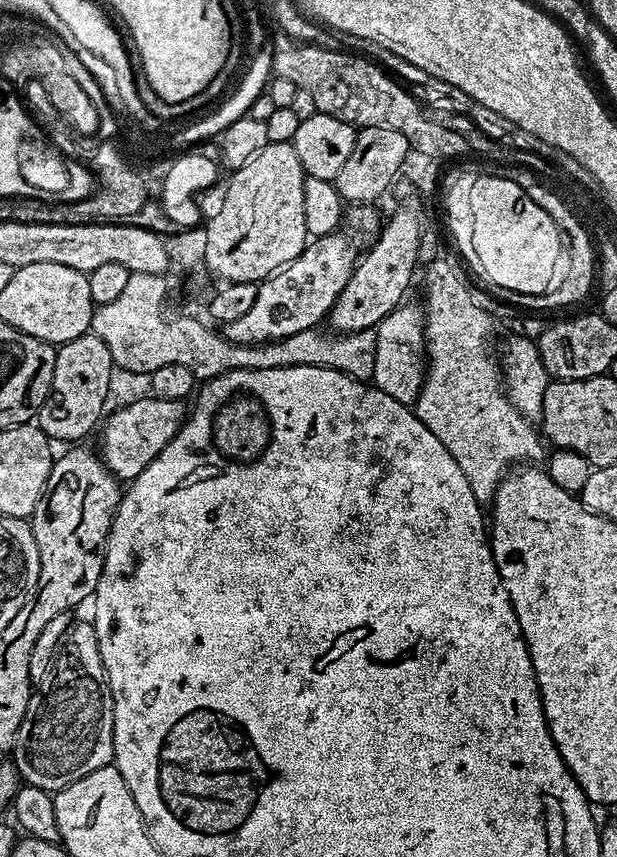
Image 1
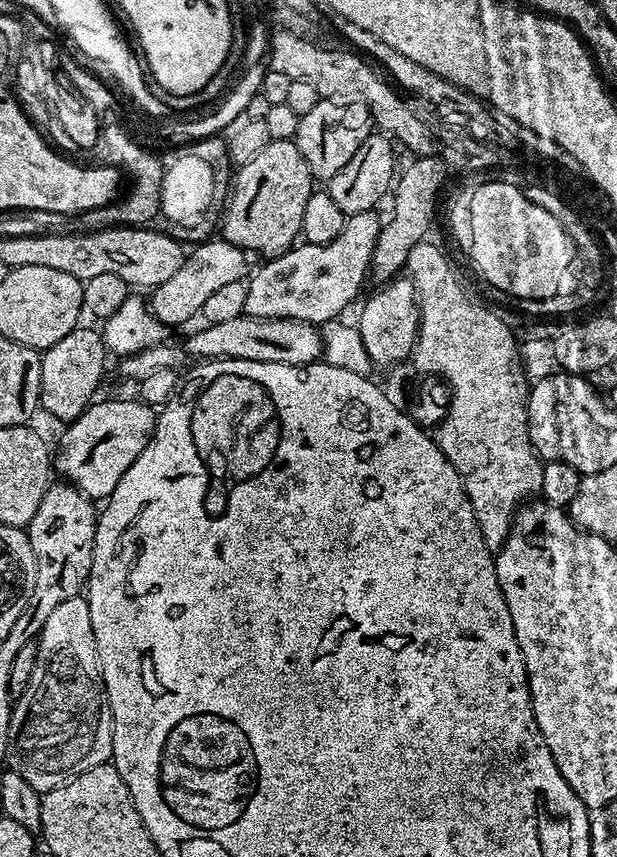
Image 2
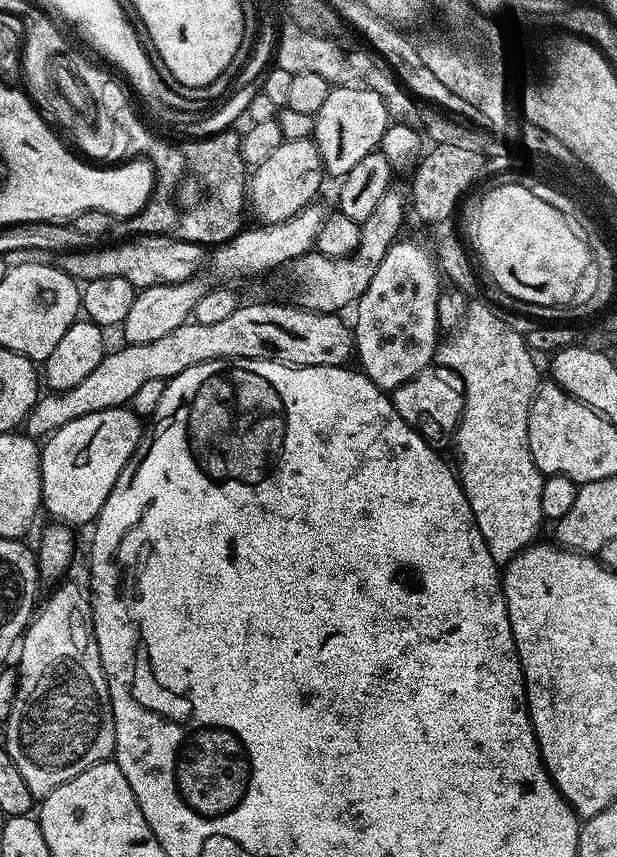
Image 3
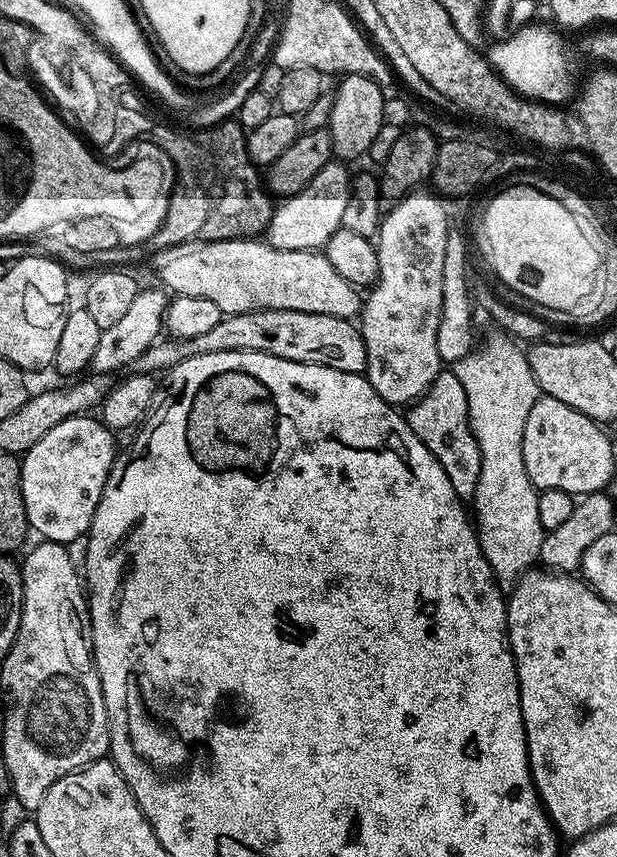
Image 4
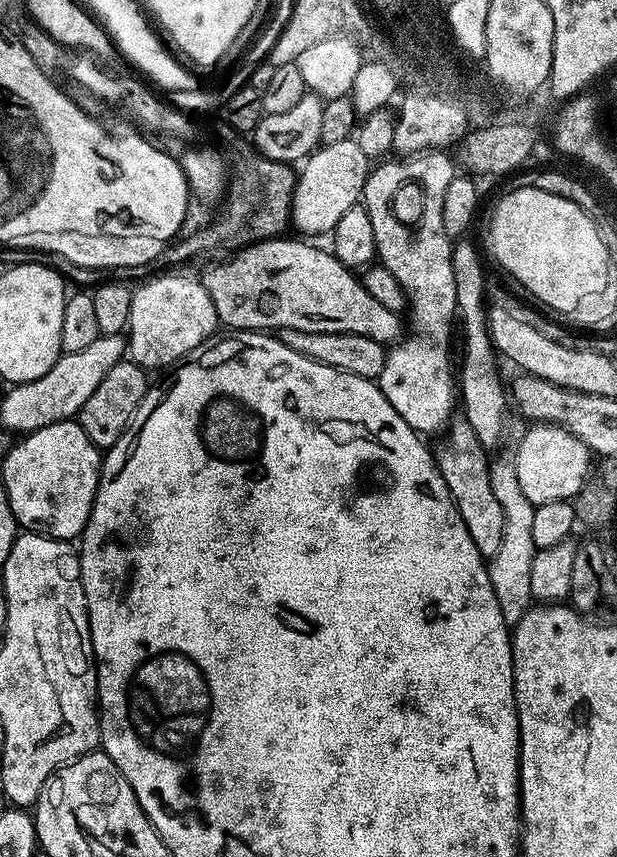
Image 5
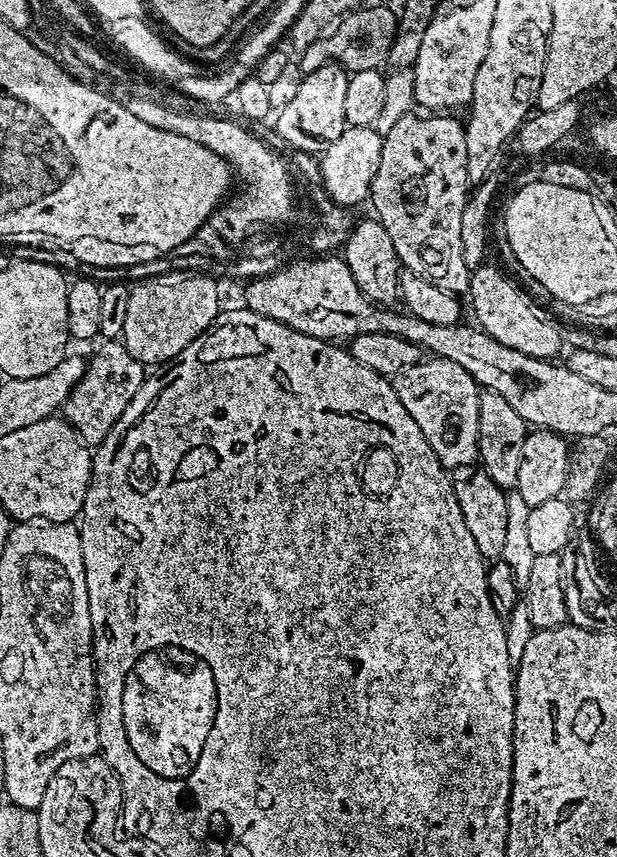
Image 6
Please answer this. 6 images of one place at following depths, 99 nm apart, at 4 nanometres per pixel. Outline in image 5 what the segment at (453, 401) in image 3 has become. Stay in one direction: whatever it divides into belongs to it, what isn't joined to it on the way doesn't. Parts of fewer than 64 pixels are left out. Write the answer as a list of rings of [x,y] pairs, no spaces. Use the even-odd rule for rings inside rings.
[[[463,418],[455,419],[449,425],[444,438],[444,444],[434,450],[435,462],[459,508],[459,513],[462,514],[470,538],[474,540],[481,556],[491,558],[501,548],[502,534],[505,532],[505,515],[502,514],[502,506],[494,497],[493,487],[490,486],[491,463],[487,449],[481,446],[468,420]]]

